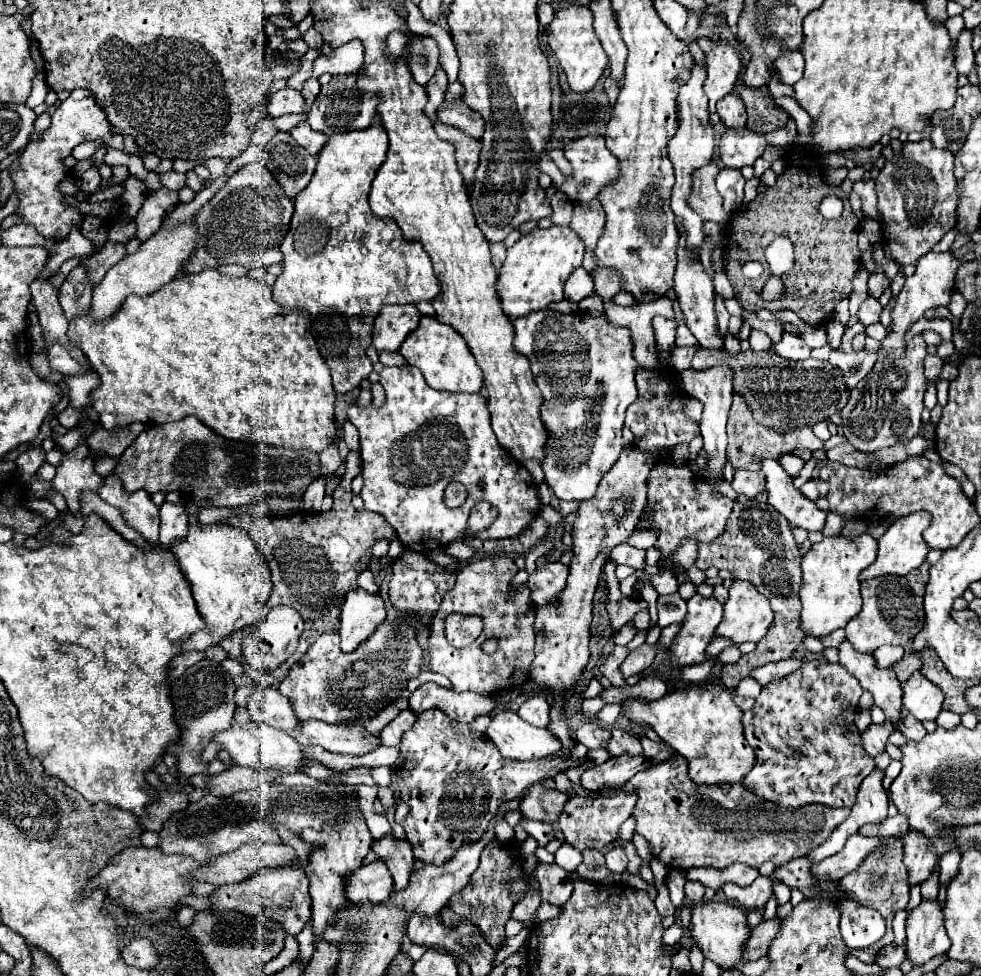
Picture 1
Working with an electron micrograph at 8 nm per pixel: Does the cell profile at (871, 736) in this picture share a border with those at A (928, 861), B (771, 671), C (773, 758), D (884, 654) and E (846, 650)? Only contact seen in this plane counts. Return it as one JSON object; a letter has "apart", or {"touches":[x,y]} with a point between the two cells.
{"A":"apart","B":"apart","C":{"touches":[864,747]},"D":"apart","E":{"touches":[894,719]}}

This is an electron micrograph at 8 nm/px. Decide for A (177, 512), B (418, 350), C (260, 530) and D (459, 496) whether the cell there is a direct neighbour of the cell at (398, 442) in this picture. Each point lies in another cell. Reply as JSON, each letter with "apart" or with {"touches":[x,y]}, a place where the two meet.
{"A":"apart","B":{"touches":[438,389]},"C":{"touches":[383,518]},"D":{"touches":[445,490]}}

